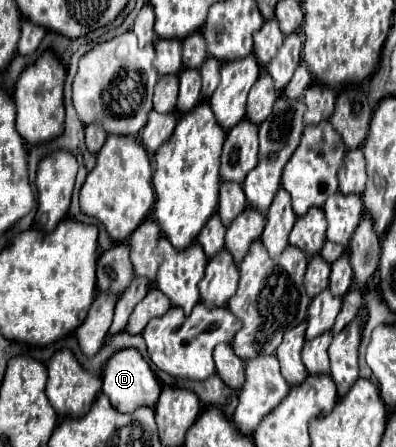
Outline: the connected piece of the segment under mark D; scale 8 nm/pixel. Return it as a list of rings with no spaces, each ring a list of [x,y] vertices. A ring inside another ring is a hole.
[[[122,349],[104,367],[104,373],[102,373],[102,391],[110,397],[114,409],[118,409],[122,413],[124,411],[132,413],[134,409],[138,409],[142,405],[154,407],[156,401],[158,401],[158,395],[160,395],[162,387],[160,387],[156,375],[152,373],[148,361],[136,349]]]

